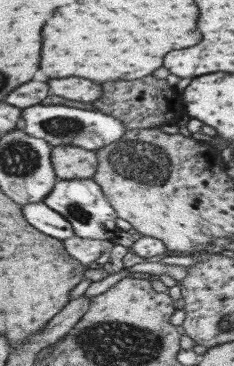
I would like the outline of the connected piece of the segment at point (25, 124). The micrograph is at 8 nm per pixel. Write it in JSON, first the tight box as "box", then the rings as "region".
{"box":[21,105,128,151],"region":[[[42,105],[21,109],[22,129],[31,136],[42,138],[52,147],[75,145],[90,151],[99,151],[104,145],[118,143],[121,135],[128,129],[115,117],[98,110],[86,110],[66,105]]]}

